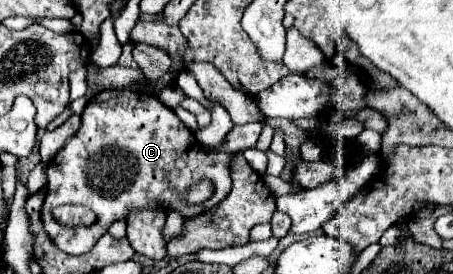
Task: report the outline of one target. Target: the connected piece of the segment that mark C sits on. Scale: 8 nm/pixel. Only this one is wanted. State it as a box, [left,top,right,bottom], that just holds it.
[42,90,240,254]

